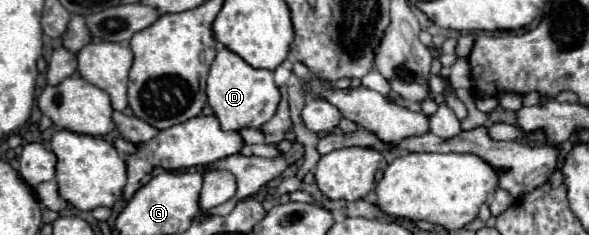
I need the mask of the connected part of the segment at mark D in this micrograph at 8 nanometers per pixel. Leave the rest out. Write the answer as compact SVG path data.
M222 47L208 73L206 95L207 104L214 109L222 129L240 131L244 127L262 127L272 119L280 103L280 91L274 83L274 73L268 69L254 69L242 57Z

